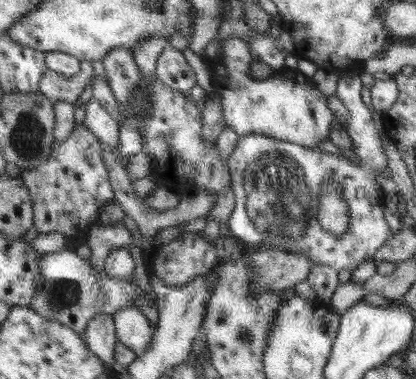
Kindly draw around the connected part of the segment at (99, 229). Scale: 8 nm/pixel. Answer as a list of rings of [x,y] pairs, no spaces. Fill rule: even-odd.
[[[120,221],[113,226],[93,226],[88,231],[87,245],[91,248],[90,264],[95,272],[104,271],[105,258],[117,248],[128,248],[131,243],[131,232]]]

